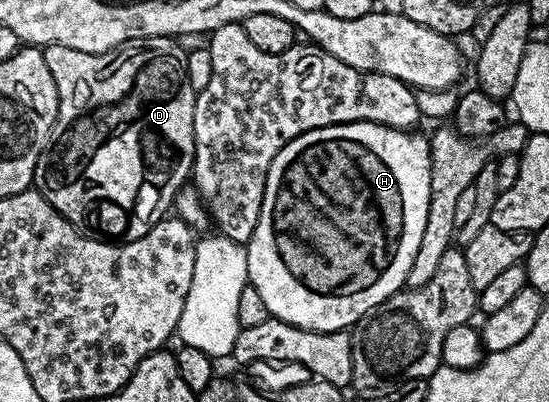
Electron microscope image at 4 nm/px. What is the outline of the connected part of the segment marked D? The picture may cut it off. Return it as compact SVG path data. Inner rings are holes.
M142 38L141 40L133 40L126 42L123 46L118 46L115 50L110 50L104 54L90 54L89 52L77 52L77 48L65 48L64 46L48 46L43 50L45 56L45 65L49 67L49 72L53 72L53 84L57 84L57 96L59 97L59 111L55 117L55 126L51 130L51 134L47 137L47 147L41 152L41 156L37 160L37 168L35 169L34 189L39 191L41 196L45 196L45 200L49 200L49 204L53 204L53 208L57 208L57 212L65 219L69 220L69 224L73 224L82 234L86 234L92 238L102 238L108 242L132 242L141 236L145 236L145 232L149 232L149 228L153 228L153 224L157 224L161 219L168 217L169 211L175 205L175 198L180 190L188 183L192 177L193 167L195 165L195 137L193 136L193 112L195 111L195 89L189 84L189 72L187 71L187 55L184 47L179 47L180 43L173 38Z

